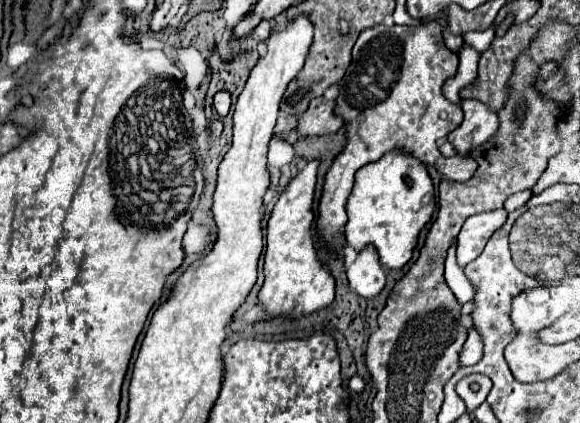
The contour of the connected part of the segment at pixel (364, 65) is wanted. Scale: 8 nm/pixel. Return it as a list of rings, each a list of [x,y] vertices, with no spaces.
[[[424,23],[420,27],[376,25],[364,29],[352,51],[352,65],[348,67],[338,95],[336,113],[344,117],[348,129],[348,143],[334,159],[326,173],[324,195],[318,207],[318,229],[326,237],[328,247],[342,253],[346,247],[346,199],[354,185],[354,173],[368,163],[378,161],[388,151],[402,151],[434,165],[444,177],[454,181],[468,181],[477,169],[472,158],[444,157],[438,141],[446,139],[464,119],[460,105],[448,101],[442,93],[446,79],[454,77],[458,57],[442,43],[440,23]]]

